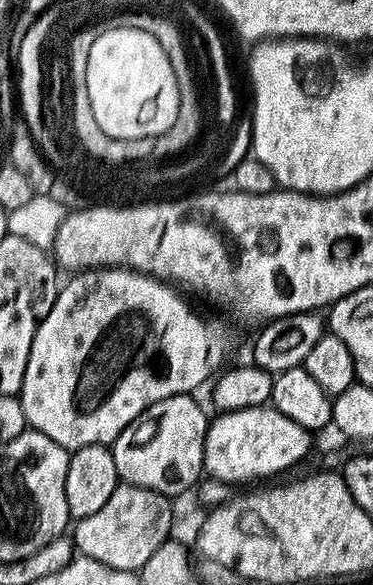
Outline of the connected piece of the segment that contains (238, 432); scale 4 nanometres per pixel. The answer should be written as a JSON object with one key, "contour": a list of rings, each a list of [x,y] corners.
{"contour":[[[271,405],[219,412],[208,424],[204,442],[204,475],[235,485],[288,471],[307,457],[312,439],[313,432],[290,421],[286,413],[278,413]]]}

